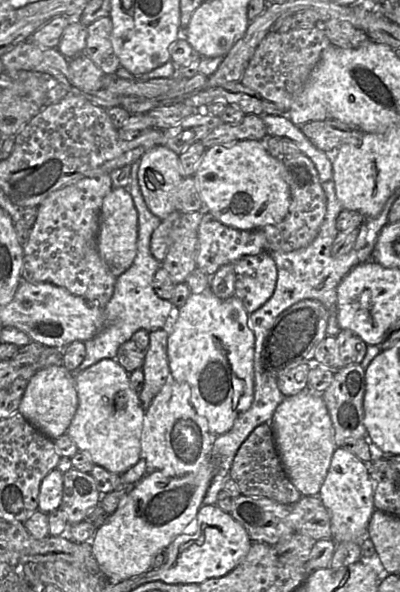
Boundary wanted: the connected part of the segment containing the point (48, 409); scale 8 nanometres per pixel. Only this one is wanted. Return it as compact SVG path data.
M59 365L42 369L29 380L17 412L46 437L56 440L67 433L77 408L74 376L64 365Z

